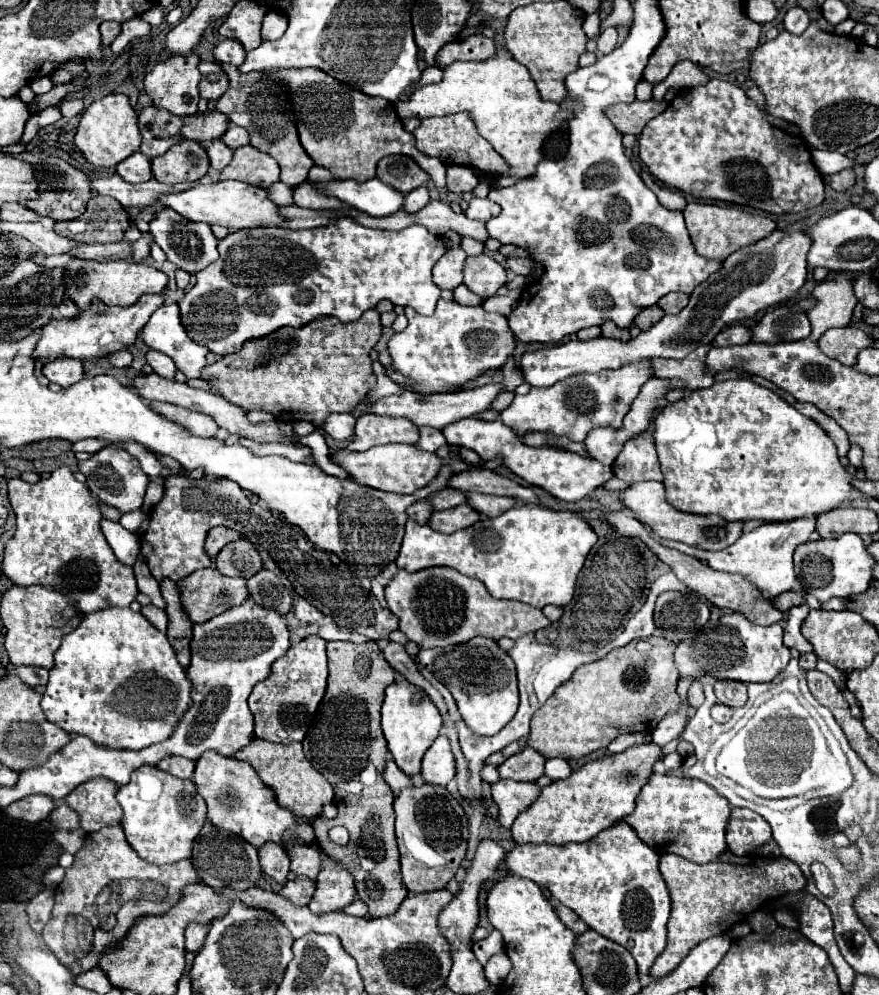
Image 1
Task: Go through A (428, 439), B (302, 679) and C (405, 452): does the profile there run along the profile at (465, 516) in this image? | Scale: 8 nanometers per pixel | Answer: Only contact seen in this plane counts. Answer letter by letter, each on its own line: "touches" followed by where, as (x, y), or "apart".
A: apart
B: apart
C: apart

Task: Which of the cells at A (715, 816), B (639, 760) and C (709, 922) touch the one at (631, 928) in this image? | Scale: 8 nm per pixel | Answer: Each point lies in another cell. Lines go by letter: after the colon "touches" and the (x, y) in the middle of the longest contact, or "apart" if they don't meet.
A: touches (640, 838)
B: touches (571, 842)
C: touches (669, 914)

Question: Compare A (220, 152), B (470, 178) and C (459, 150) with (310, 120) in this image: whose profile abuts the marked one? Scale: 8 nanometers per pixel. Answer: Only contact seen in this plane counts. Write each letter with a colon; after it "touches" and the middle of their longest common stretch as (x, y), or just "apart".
A: apart
B: touches (445, 176)
C: touches (424, 153)

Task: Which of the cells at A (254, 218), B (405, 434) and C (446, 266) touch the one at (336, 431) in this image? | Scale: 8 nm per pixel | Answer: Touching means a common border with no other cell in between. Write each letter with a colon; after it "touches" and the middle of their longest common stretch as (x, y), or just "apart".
A: apart
B: touches (353, 430)
C: apart

